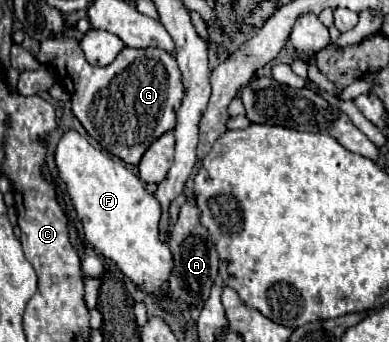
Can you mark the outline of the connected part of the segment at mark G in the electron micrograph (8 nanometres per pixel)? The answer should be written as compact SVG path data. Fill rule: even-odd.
M62 34L43 39L35 59L41 65L53 67L57 81L63 81L69 87L73 113L85 131L111 155L131 165L139 163L145 149L157 137L175 127L175 113L183 99L183 85L175 57L165 51L125 47L111 65L95 67L87 62L79 41Z

